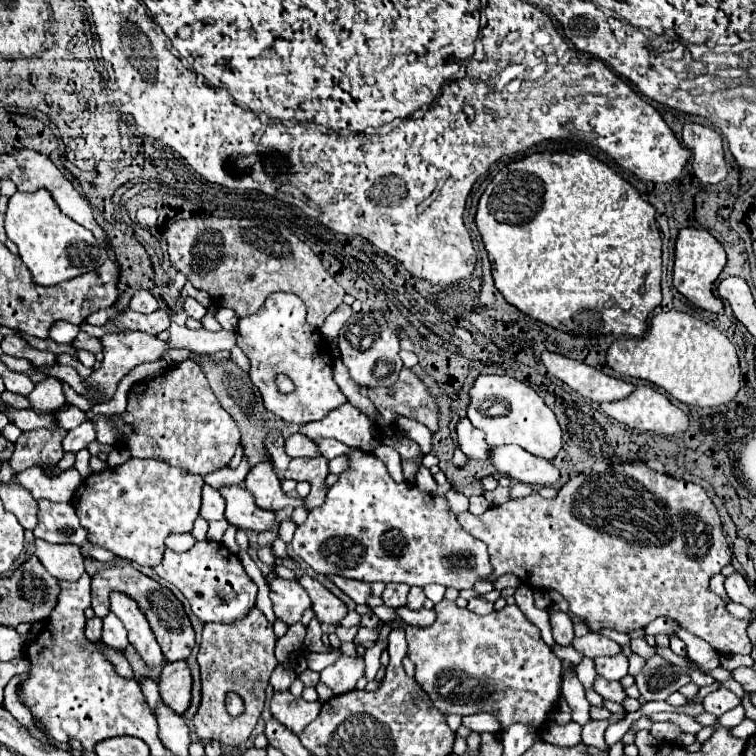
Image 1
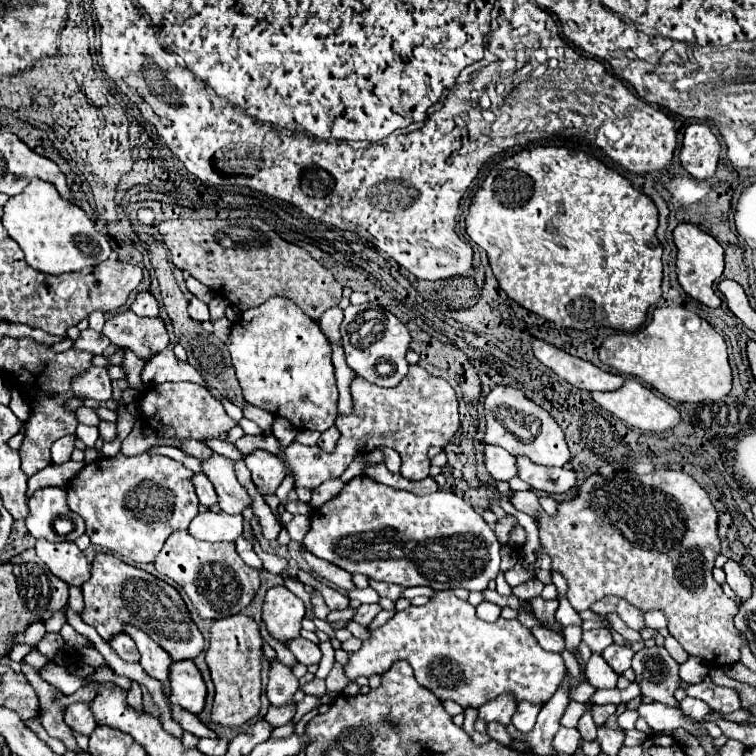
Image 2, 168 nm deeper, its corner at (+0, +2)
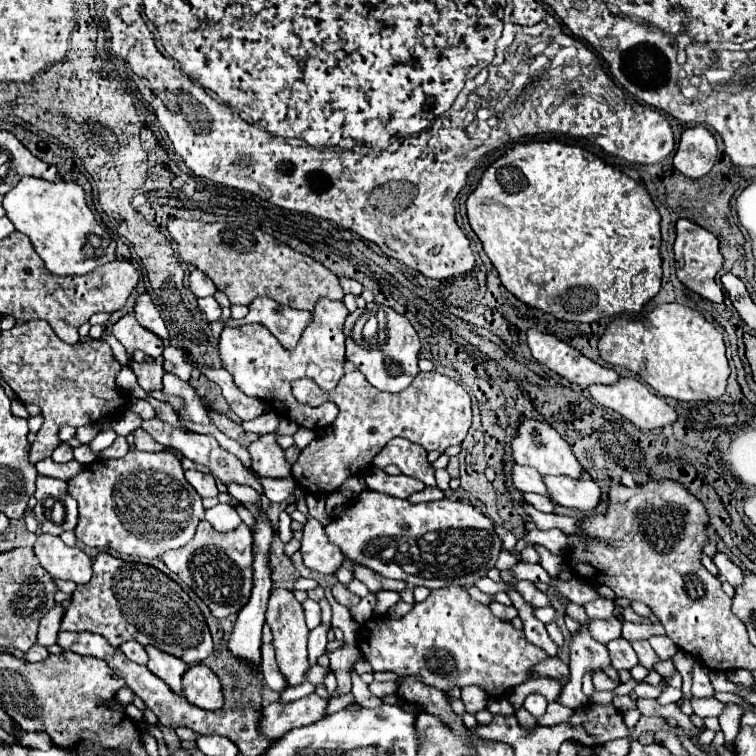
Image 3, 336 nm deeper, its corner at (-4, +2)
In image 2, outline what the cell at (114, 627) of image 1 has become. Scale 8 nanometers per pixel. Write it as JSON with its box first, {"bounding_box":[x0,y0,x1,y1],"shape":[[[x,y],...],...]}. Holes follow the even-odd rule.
{"bounding_box":[111,633,139,663],"shape":[[[125,633],[117,635],[117,637],[111,641],[111,647],[117,651],[117,655],[119,655],[123,661],[131,661],[131,663],[137,663],[137,661],[139,661],[139,651],[137,651],[137,647],[135,647],[135,641],[133,641],[129,635],[125,635]]]}

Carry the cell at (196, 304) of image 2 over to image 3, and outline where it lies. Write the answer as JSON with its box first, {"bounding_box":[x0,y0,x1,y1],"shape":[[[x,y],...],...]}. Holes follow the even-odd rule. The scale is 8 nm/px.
{"bounding_box":[199,297,221,321],"shape":[[[203,297],[199,299],[199,309],[203,311],[207,321],[217,321],[221,317],[221,307],[217,305],[217,301],[213,297]]]}

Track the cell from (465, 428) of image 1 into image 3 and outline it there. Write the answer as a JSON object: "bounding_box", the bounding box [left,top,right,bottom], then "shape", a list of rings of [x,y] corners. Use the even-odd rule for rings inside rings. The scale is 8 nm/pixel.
{"bounding_box":[511,463,547,495],"shape":[[[519,463],[513,465],[513,469],[511,469],[511,483],[519,491],[535,491],[535,493],[547,495],[547,489],[543,487],[541,475],[535,469],[525,467],[525,465],[519,465]]]}

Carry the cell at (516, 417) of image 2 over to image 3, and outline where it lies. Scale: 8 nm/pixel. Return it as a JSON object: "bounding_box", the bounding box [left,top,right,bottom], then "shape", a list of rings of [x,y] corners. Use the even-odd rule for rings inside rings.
{"bounding_box":[511,417,583,477],"shape":[[[519,417],[519,427],[511,441],[511,457],[517,463],[523,463],[527,467],[535,467],[541,475],[567,475],[567,477],[579,477],[583,467],[579,465],[577,457],[573,455],[569,443],[545,421],[539,421],[537,417]]]}

